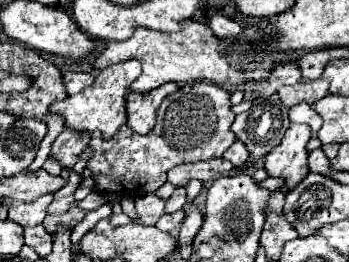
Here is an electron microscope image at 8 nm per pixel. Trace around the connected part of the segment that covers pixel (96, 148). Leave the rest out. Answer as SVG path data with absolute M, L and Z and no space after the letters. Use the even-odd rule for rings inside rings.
M210 87L206 93L170 93L164 97L156 111L156 125L148 135L134 133L128 125L122 125L114 137L104 141L98 133L90 137L92 157L88 159L88 169L96 181L96 191L118 193L120 185L124 195L152 193L166 183L168 169L192 163L222 157L222 153L236 141L230 125L234 113L230 107L230 95L224 89ZM216 117L216 125L214 125Z

